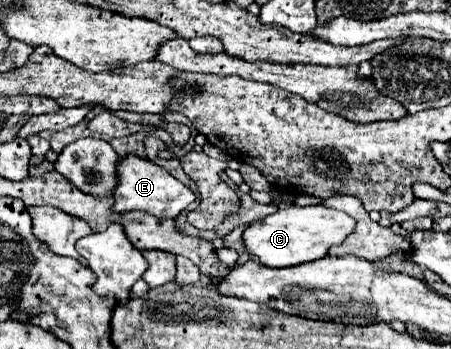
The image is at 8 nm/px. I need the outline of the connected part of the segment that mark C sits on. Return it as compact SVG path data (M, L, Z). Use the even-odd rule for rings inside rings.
M324 205L318 207L280 207L276 213L248 225L244 231L246 249L256 255L266 267L294 267L300 263L316 261L328 255L332 245L340 245L356 227L356 221L344 211L330 209Z

